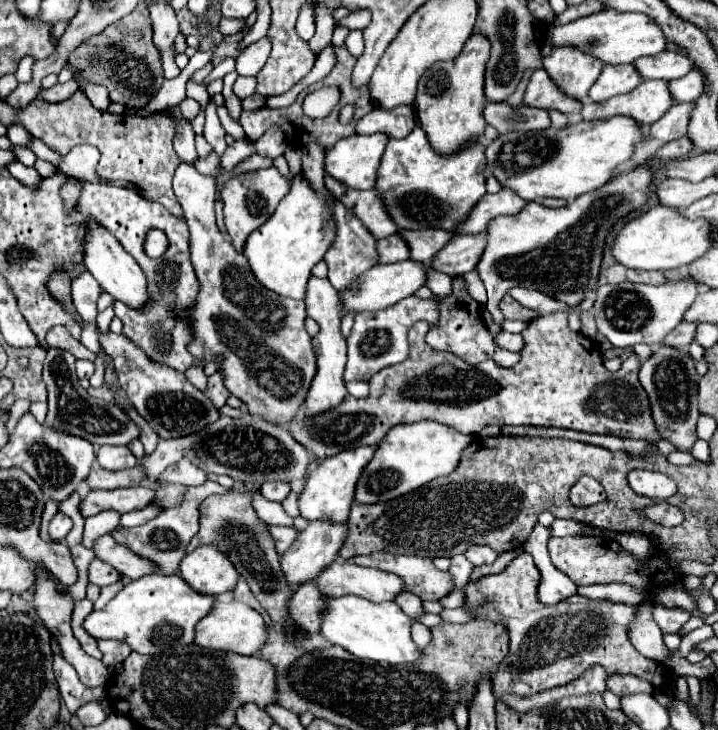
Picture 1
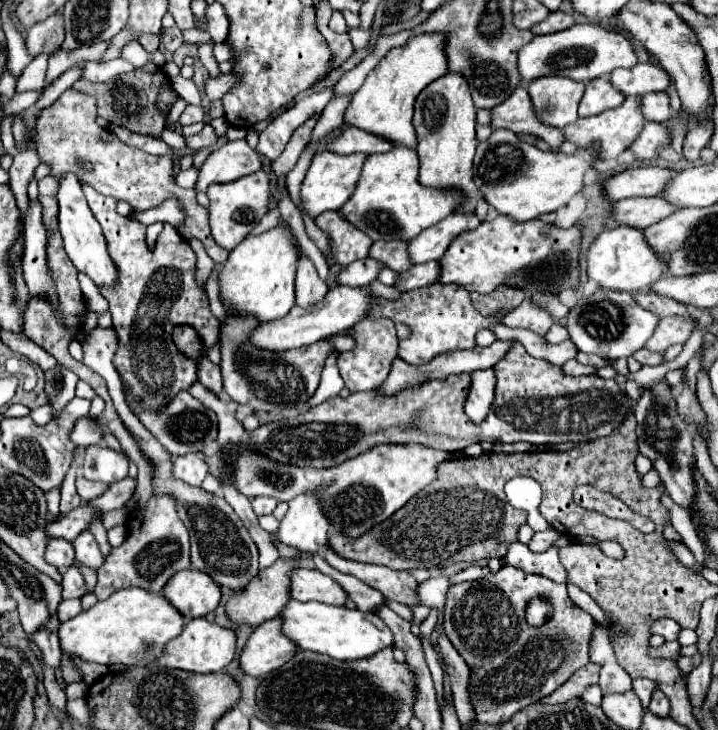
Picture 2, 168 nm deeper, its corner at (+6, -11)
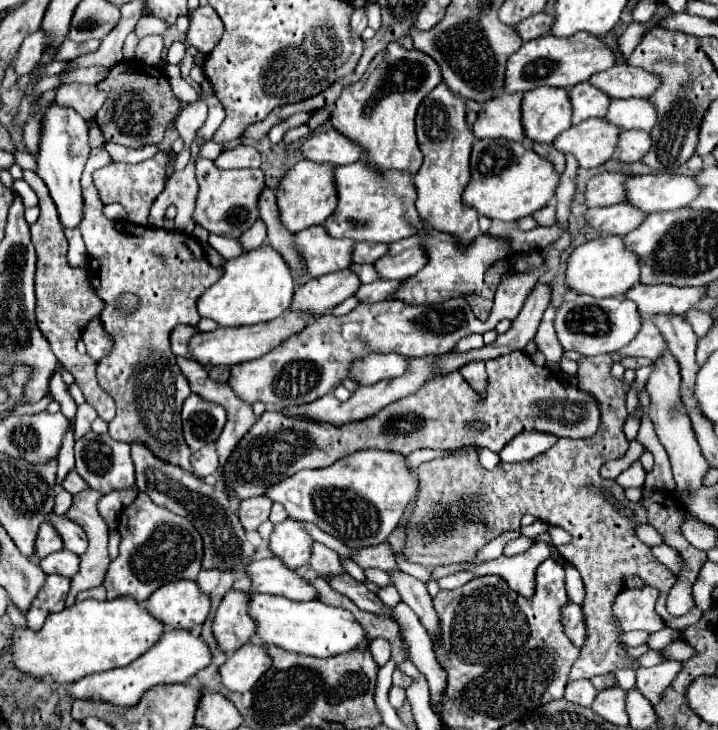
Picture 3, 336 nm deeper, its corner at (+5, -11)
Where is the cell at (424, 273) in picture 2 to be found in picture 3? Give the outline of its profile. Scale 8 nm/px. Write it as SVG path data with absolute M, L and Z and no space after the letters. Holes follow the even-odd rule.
M378 279L376 283L362 285L362 287L354 293L354 297L356 297L360 303L378 303L378 301L388 299L396 289L398 289L398 283L390 283L390 281Z

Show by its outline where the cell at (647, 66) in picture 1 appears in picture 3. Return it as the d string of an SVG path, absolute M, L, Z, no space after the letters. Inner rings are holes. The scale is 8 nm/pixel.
M618 63L598 75L592 75L590 83L610 99L646 97L654 91L654 75L646 75L646 71L638 71L638 67L630 67L628 63Z

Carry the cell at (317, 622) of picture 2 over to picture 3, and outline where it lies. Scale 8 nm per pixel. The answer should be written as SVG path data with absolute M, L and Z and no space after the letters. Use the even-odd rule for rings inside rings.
M254 593L248 601L248 615L256 621L256 633L266 645L282 647L284 651L312 655L312 657L330 657L346 651L354 651L356 645L364 639L364 631L354 615L340 607L324 605L322 601L290 601L276 595Z

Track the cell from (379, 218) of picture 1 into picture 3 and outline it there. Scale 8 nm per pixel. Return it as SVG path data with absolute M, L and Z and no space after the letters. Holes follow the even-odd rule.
M320 225L294 235L294 249L300 253L310 277L322 277L350 267L352 245L350 239L330 239Z

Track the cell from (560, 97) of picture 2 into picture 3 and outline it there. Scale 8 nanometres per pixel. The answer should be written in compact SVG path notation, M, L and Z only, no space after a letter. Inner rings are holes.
M536 87L522 97L522 127L526 139L552 143L570 127L570 99L566 89Z

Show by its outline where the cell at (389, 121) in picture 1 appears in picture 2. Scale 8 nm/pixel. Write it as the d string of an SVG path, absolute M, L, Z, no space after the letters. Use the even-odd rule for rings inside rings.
M349 127L349 129L345 129L341 135L337 135L333 139L329 149L335 151L335 153L341 153L341 155L349 155L349 153L373 155L373 153L385 153L385 151L393 149L393 143L389 139L377 137L377 135L369 133L369 131Z

